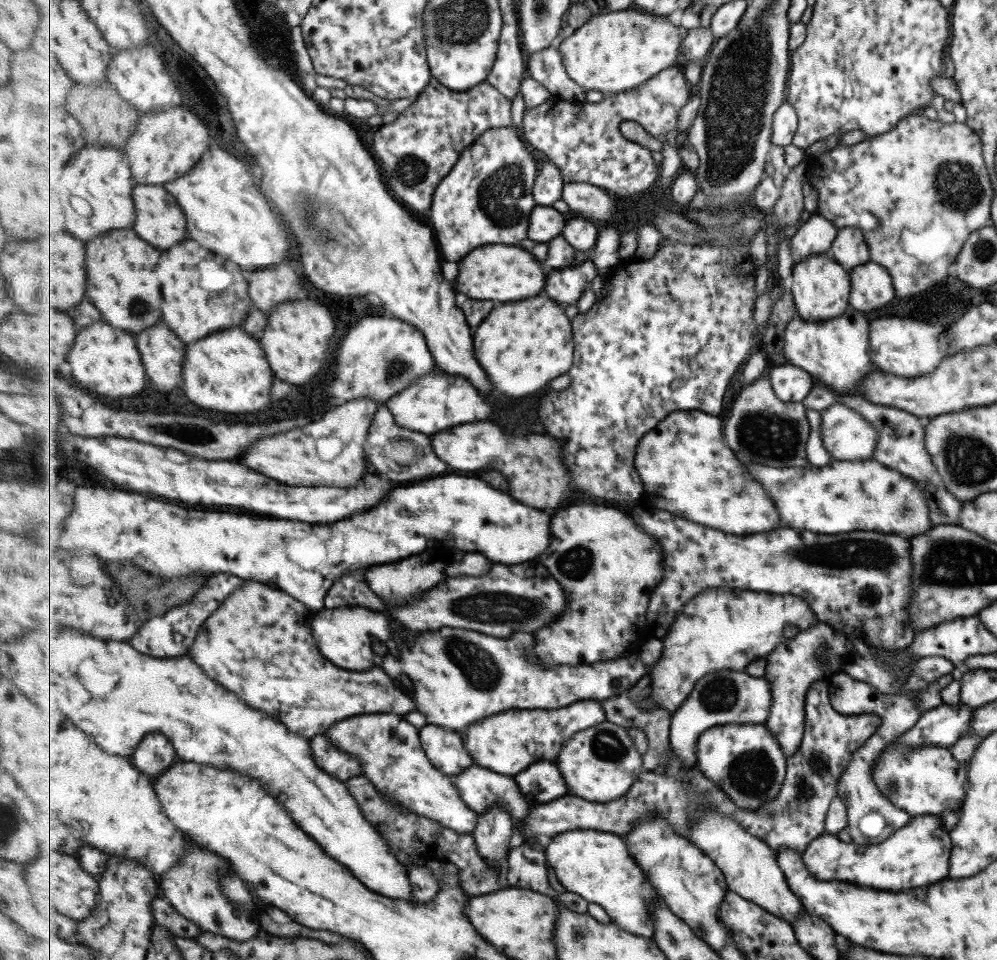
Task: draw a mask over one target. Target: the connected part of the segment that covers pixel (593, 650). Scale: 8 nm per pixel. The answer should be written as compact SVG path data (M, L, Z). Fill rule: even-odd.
M569 506L565 510L559 510L557 514L553 514L551 520L551 546L539 557L544 567L549 573L555 577L563 585L563 589L569 597L570 603L562 618L555 620L553 624L541 628L535 632L535 648L532 654L529 654L529 660L539 661L539 665L545 664L545 667L555 667L559 665L589 665L607 660L615 660L625 655L625 652L637 646L637 638L641 632L651 628L648 613L650 612L651 596L654 594L657 584L661 584L663 576L665 576L665 552L661 542L649 534L641 524L637 524L629 514L615 510L615 508L607 508L607 506Z

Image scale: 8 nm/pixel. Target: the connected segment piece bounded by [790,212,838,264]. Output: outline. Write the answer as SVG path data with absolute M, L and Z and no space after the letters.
M811 213L806 222L790 237L793 264L807 260L809 254L826 253L837 231L838 229L823 216Z

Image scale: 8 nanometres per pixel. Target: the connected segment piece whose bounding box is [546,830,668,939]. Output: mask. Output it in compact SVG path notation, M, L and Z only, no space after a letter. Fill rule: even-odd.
M571 830L550 838L546 856L567 891L601 905L611 914L613 923L630 934L654 939L656 927L649 904L661 902L668 907L667 901L659 895L624 837L599 830Z

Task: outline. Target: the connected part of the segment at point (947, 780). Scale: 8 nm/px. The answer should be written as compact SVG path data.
M889 746L880 752L870 777L883 797L911 817L939 815L941 812L954 812L961 806L965 796L967 767L957 763L946 748Z

